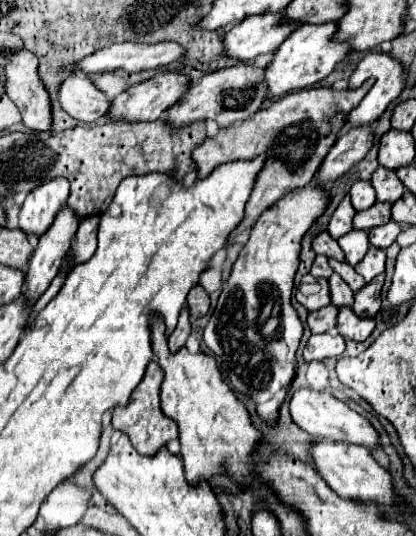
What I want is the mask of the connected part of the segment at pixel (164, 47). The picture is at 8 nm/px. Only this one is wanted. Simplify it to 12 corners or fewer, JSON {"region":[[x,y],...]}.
{"region":[[172,41],[116,43],[78,63],[84,73],[160,69],[184,57]]}

